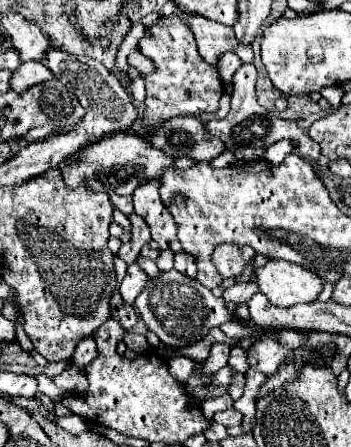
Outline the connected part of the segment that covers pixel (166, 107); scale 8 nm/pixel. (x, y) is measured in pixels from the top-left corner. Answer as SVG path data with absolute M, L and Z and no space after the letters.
M177 16L160 17L158 23L144 32L138 50L154 62L154 72L144 76L146 100L142 124L148 126L144 138L150 140L152 132L174 116L200 116L218 110L222 96L222 80L214 66L206 64L198 54L196 40L191 30Z

